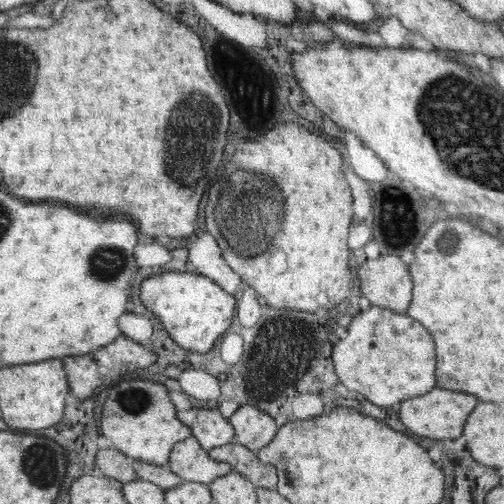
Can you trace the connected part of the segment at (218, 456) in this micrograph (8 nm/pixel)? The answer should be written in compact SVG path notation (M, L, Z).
M233 442L224 447L214 448L208 450L207 454L216 461L223 461L233 467L233 471L244 476L256 488L266 488L268 490L277 489L277 471L271 465L262 463L255 451L245 448L239 443Z

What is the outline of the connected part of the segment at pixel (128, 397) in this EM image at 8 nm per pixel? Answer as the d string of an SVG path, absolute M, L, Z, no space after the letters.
M119 379L107 390L100 418L100 430L112 447L130 460L138 459L155 465L167 465L172 448L192 437L192 429L176 417L176 406L168 396L166 385L144 380Z

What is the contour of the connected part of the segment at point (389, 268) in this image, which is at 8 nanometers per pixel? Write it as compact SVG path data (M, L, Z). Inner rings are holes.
M382 254L360 266L358 279L371 305L406 314L412 300L412 275L401 258Z

